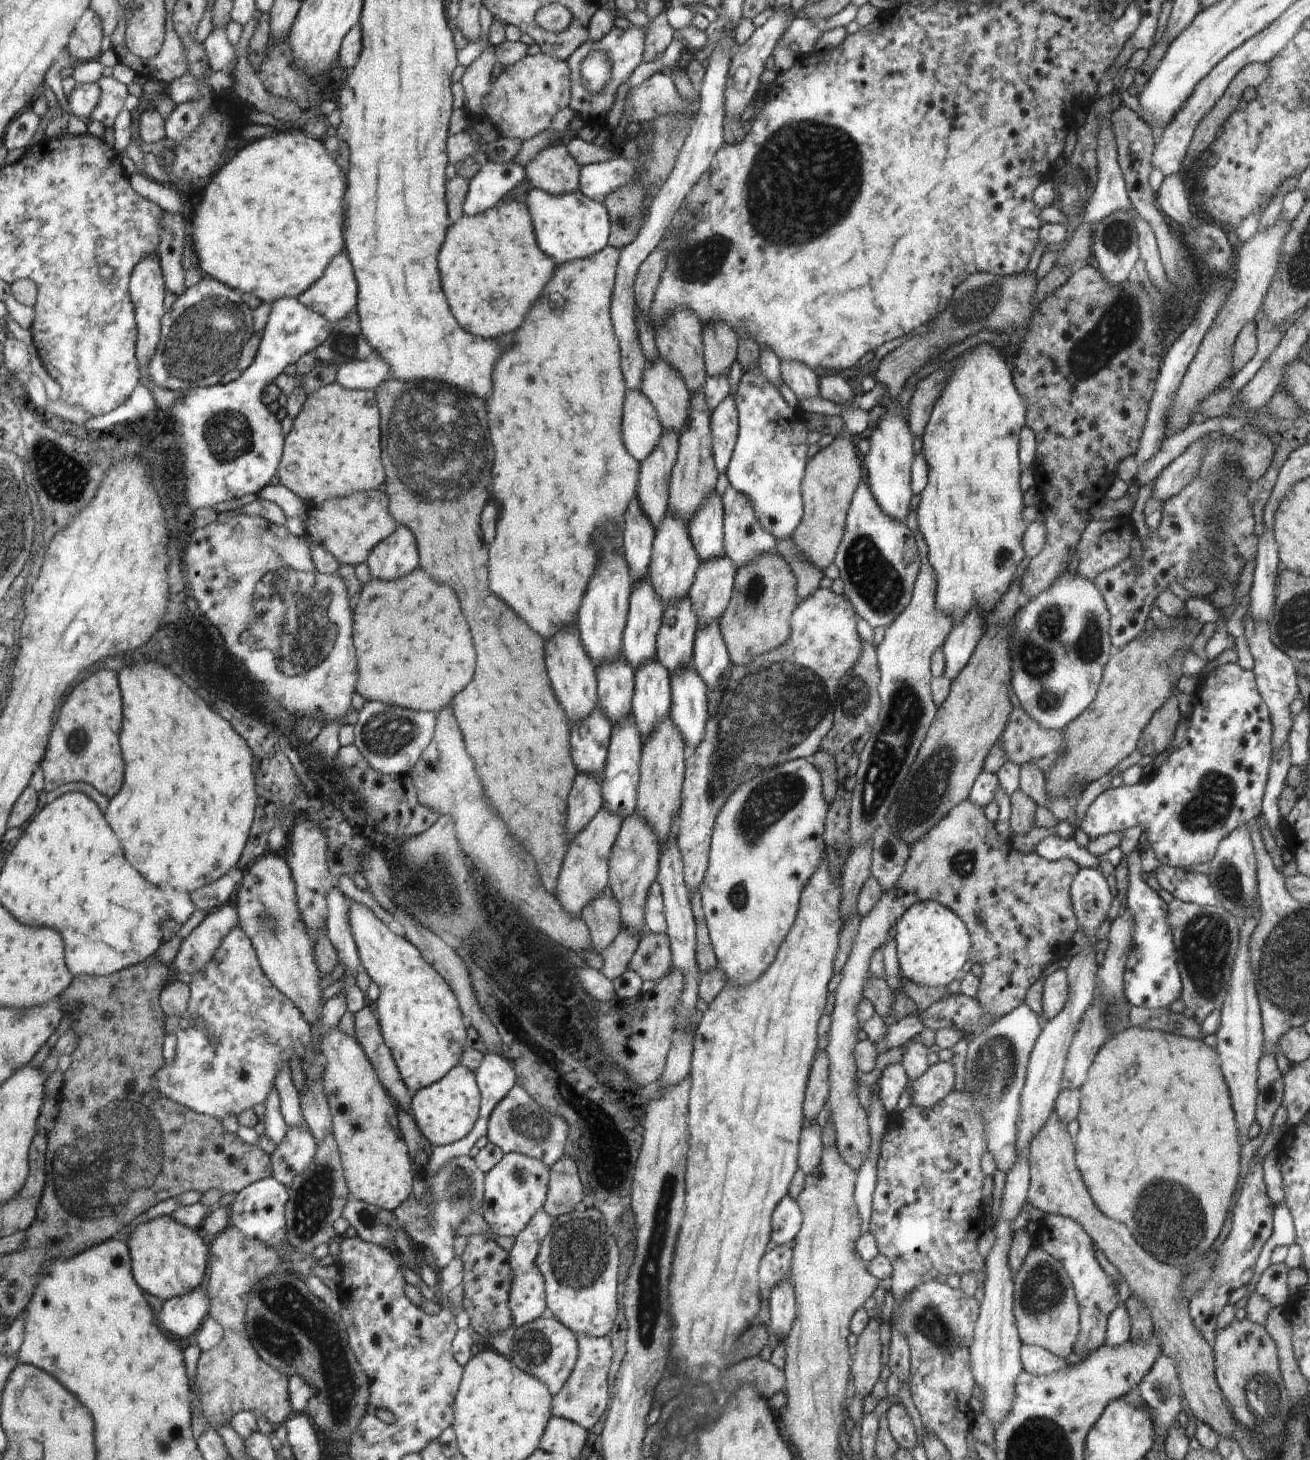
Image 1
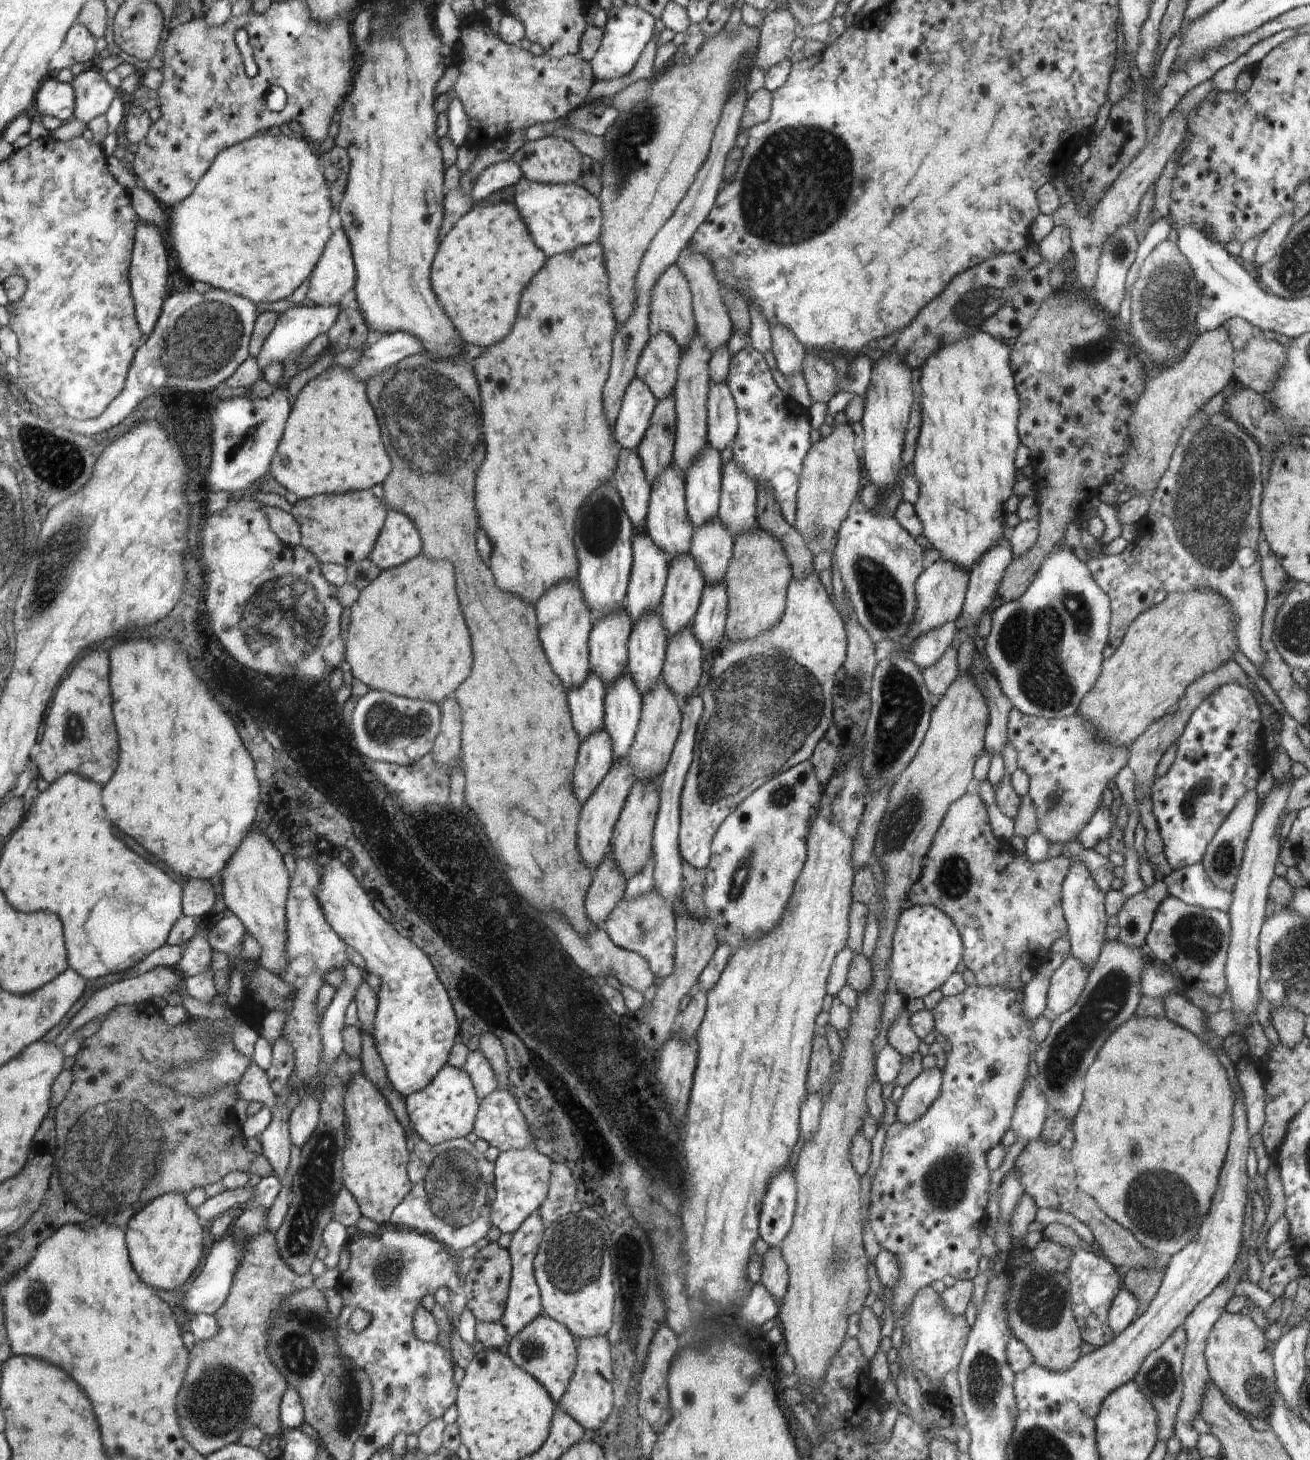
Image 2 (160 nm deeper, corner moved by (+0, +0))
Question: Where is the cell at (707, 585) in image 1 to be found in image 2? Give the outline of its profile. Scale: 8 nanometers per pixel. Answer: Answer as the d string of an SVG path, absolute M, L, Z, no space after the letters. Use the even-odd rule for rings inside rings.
M716 516L705 525L695 527L690 554L708 583L720 583L734 556L734 536Z

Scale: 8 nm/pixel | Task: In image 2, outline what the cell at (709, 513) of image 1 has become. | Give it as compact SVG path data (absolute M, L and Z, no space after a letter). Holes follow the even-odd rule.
M709 441L702 458L685 472L687 512L695 527L705 525L718 514L722 480L720 455Z

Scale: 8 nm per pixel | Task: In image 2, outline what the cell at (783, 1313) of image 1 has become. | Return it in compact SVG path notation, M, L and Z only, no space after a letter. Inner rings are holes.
M781 1245L770 1247L762 1256L762 1283L772 1293L772 1296L777 1300L778 1306L783 1301L786 1294L786 1287L789 1281L787 1271L787 1262L781 1253Z

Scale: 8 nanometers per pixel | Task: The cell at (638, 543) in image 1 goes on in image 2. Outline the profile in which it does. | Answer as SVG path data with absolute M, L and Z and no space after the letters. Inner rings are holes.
M620 448L618 470L613 480L636 532L644 532L651 482L647 479L642 461L636 451Z

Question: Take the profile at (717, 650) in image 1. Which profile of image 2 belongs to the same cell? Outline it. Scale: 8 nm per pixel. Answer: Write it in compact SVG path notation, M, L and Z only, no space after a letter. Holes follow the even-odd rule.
M706 581L698 610L690 624L697 641L706 648L706 652L718 652L714 646L724 636L724 620L727 620L727 588L720 583ZM711 648L711 649L709 649Z

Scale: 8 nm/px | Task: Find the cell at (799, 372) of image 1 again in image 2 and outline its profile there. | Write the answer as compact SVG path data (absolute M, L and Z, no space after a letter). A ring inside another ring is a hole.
M781 324L769 325L769 329L771 332L771 351L775 356L777 369L786 378L795 372L801 372L803 360L807 353L806 348L785 326Z

